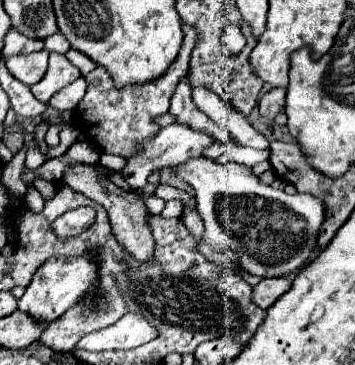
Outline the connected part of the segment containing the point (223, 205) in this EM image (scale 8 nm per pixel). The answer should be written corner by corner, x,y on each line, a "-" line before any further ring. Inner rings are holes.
192,158
190,162
182,162
170,166
176,176
186,180
196,190
198,214
204,222
204,238
214,246
230,246
240,256
240,266
258,278
278,278
288,272
302,268
312,250
316,248
318,230
324,222
324,204
310,194
286,194
284,190
276,190
272,186
264,186
258,182
258,176
250,172
248,166
242,164
218,164
208,158

